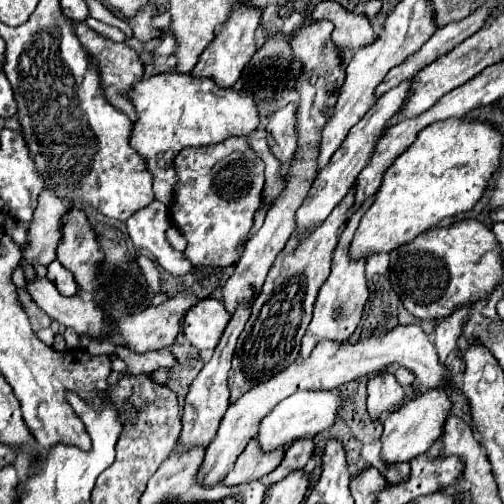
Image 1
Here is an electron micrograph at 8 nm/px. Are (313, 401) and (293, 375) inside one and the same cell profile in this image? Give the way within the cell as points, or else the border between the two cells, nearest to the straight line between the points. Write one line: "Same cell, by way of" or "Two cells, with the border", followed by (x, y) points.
Two cells, with the border (253, 439), (262, 418), (265, 418), (266, 414), (274, 406), (277, 406), (282, 400), (285, 400), (293, 393), (299, 391), (339, 390)

